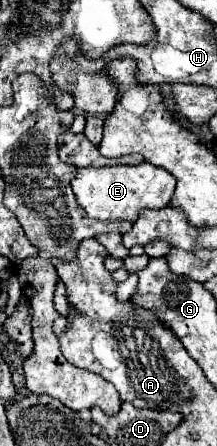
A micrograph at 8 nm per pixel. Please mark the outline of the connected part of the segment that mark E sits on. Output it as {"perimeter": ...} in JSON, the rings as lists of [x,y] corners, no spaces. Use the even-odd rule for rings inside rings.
{"perimeter":[[[151,163],[141,165],[115,165],[115,167],[85,167],[79,169],[77,175],[71,181],[71,189],[75,193],[75,199],[79,207],[85,209],[85,213],[91,219],[99,221],[115,221],[115,219],[127,219],[135,221],[141,209],[163,209],[169,205],[169,199],[175,193],[175,177]]]}

